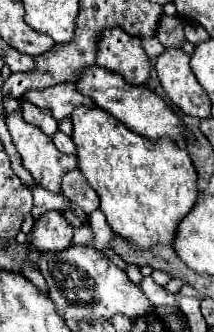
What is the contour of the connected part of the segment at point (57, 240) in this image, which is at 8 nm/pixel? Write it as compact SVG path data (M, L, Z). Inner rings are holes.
M48 211L36 219L30 233L30 245L38 251L64 251L72 245L72 227L58 211Z

